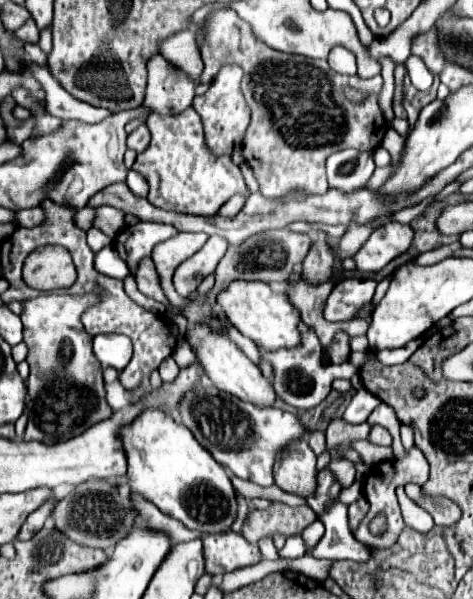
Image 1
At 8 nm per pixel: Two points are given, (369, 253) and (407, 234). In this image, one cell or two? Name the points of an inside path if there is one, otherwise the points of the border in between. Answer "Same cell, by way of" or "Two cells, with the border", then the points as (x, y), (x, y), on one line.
Same cell, by way of (388, 241)

